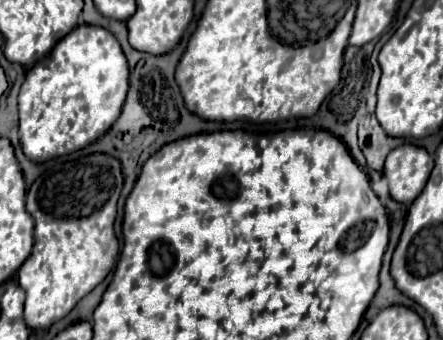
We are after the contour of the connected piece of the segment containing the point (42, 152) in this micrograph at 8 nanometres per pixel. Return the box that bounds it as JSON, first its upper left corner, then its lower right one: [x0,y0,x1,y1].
[19,26,127,162]

